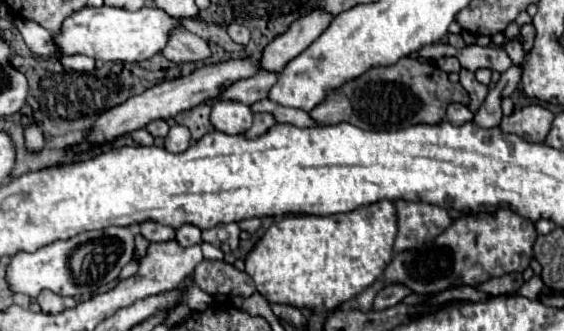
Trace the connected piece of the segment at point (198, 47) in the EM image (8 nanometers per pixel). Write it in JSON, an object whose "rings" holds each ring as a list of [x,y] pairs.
{"rings":[[[176,29],[170,35],[170,41],[168,41],[166,49],[162,51],[162,55],[170,61],[186,63],[186,61],[206,59],[212,55],[212,51],[210,51],[210,45],[204,39],[200,39],[198,35],[192,35],[186,29]]]}

